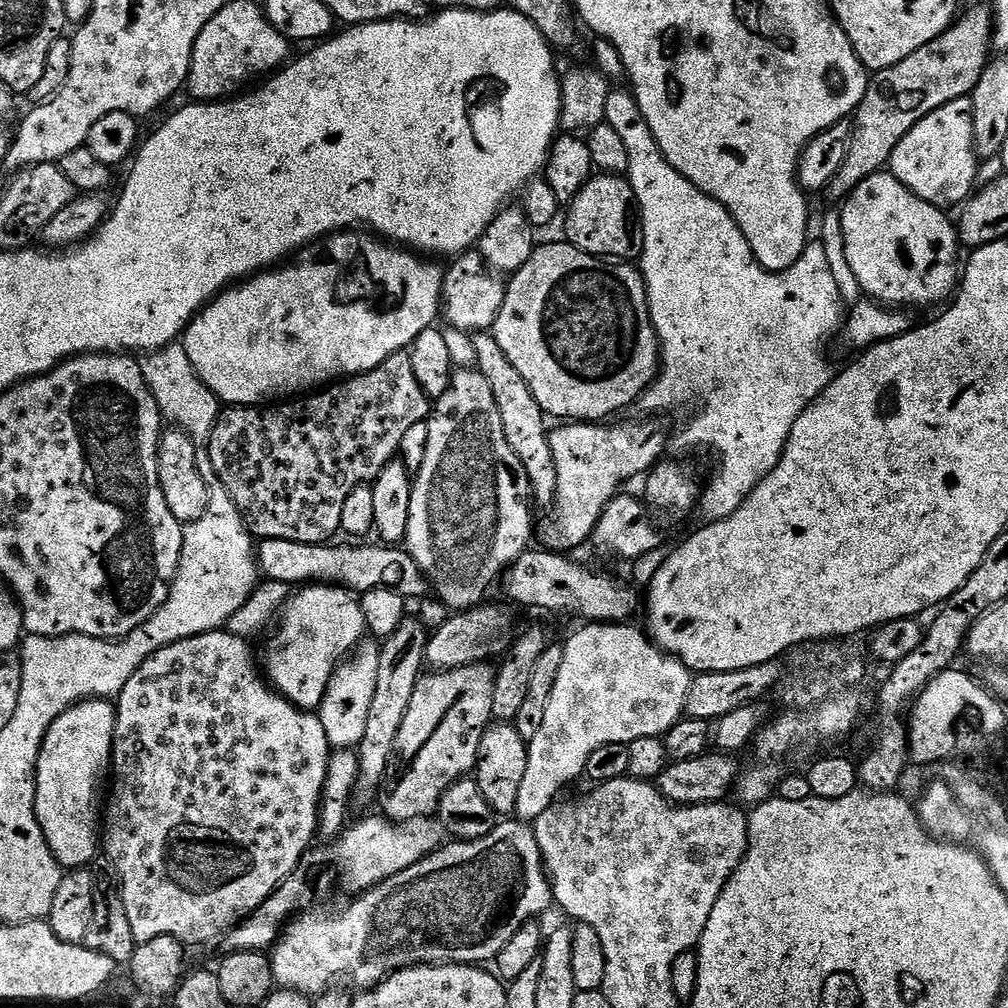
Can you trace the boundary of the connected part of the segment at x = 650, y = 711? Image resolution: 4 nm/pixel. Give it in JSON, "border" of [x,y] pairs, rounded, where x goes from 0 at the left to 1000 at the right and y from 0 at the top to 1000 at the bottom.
{"border":[[[583,617],[575,623],[563,636],[559,636],[558,642],[558,661],[554,661],[554,673],[550,673],[550,681],[546,685],[546,692],[542,696],[542,712],[538,715],[538,720],[534,724],[534,728],[530,728],[530,732],[524,735],[524,751],[522,752],[522,768],[518,771],[518,780],[514,783],[514,796],[510,807],[511,813],[517,815],[530,815],[534,811],[548,798],[553,797],[556,785],[563,778],[567,778],[571,773],[579,770],[579,761],[581,756],[585,756],[585,748],[589,748],[589,744],[597,744],[597,740],[605,740],[606,738],[627,738],[633,732],[645,732],[646,730],[658,731],[660,726],[664,726],[671,717],[680,709],[679,701],[681,700],[681,692],[685,688],[685,681],[688,674],[688,668],[680,661],[676,655],[672,655],[670,651],[663,650],[662,647],[656,647],[646,634],[638,626],[635,627],[623,617],[614,619],[600,619],[598,617]]]}

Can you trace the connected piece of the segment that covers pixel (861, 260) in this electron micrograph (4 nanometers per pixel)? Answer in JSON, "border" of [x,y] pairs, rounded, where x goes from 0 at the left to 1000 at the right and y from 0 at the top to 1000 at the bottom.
{"border":[[[874,169],[869,171],[859,181],[855,181],[844,190],[840,198],[836,199],[832,207],[833,219],[835,220],[835,232],[839,236],[839,260],[843,260],[843,268],[847,268],[847,276],[851,276],[854,291],[860,292],[864,297],[878,304],[901,304],[897,302],[929,302],[932,298],[939,299],[945,293],[950,282],[950,262],[948,266],[948,246],[950,247],[950,235],[947,221],[942,217],[941,211],[936,206],[929,206],[923,200],[911,196],[911,192],[904,190],[899,184],[891,181],[884,170]]]}

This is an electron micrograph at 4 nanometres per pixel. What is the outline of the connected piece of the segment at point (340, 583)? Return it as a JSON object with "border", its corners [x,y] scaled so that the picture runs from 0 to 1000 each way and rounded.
{"border":[[[280,534],[258,536],[252,551],[256,567],[262,575],[280,577],[287,581],[318,578],[343,583],[353,589],[367,585],[389,583],[403,595],[424,592],[427,580],[421,567],[415,565],[404,545],[374,540],[375,542],[331,542],[332,540],[308,540],[284,538]]]}

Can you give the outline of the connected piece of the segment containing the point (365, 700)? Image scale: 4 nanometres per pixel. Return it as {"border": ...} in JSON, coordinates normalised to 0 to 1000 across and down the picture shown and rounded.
{"border":[[[362,634],[327,673],[315,709],[319,724],[323,724],[323,732],[330,743],[349,744],[359,736],[359,728],[363,724],[363,715],[367,709],[367,695],[371,693],[371,680],[375,677],[376,652],[377,639],[372,634]]]}

